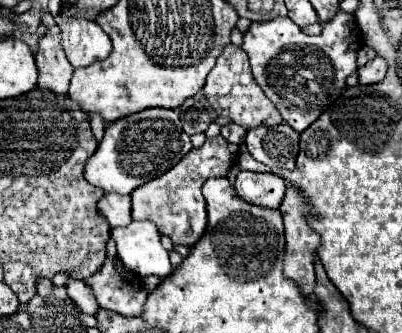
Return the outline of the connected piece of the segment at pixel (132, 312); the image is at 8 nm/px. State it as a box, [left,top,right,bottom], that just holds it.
[87,260,147,316]

